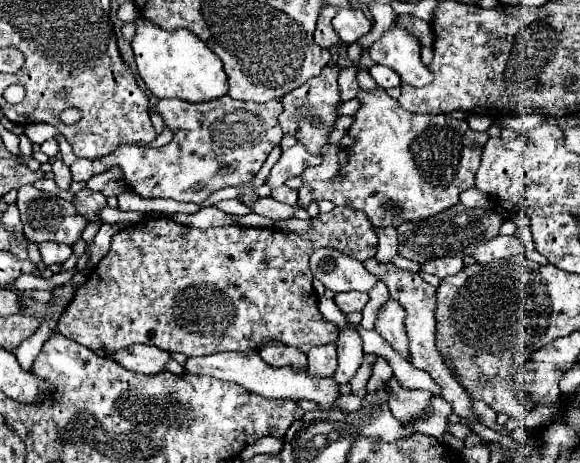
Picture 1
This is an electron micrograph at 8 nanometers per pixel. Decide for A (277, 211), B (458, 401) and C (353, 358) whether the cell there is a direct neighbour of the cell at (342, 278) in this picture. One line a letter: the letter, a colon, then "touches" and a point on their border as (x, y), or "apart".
A: apart
B: touches (369, 272)
C: apart

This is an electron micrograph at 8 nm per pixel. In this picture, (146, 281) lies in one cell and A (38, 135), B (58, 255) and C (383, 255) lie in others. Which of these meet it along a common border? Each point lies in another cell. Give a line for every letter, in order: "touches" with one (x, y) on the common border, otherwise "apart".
A: apart
B: apart
C: touches (377, 241)

